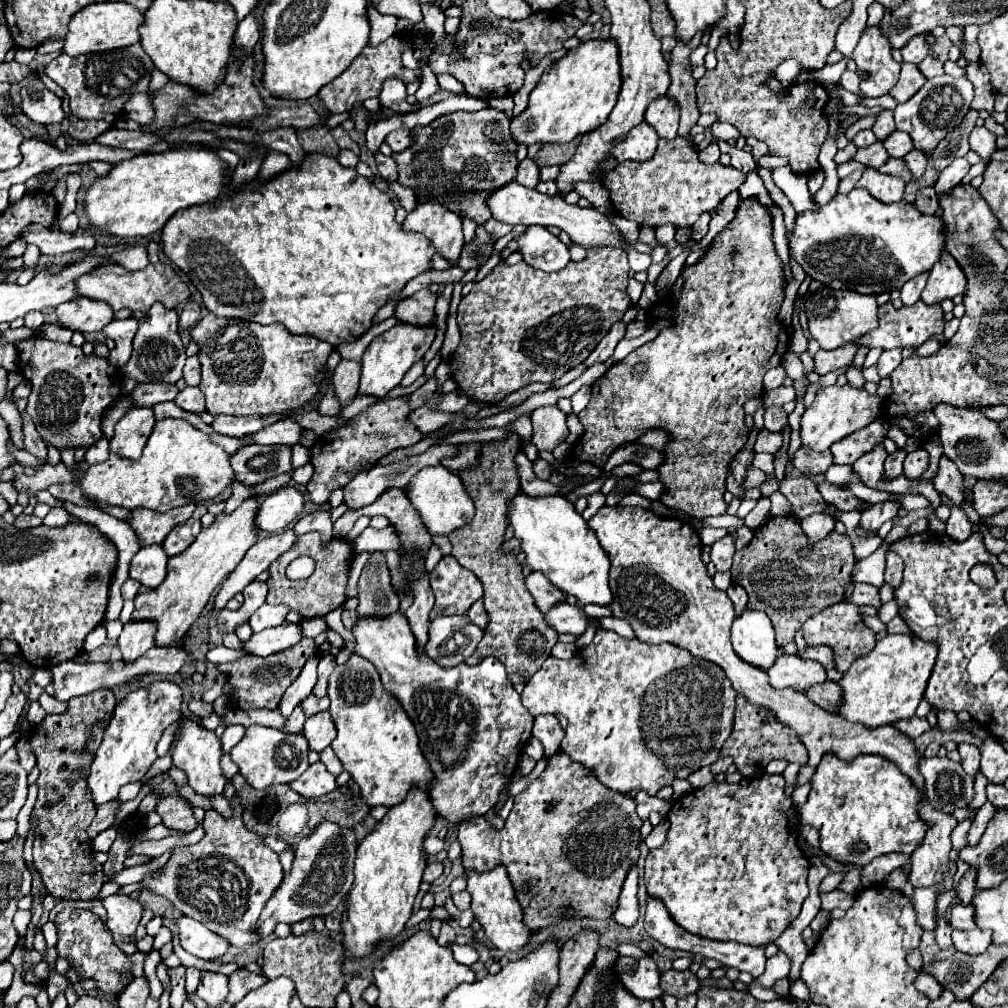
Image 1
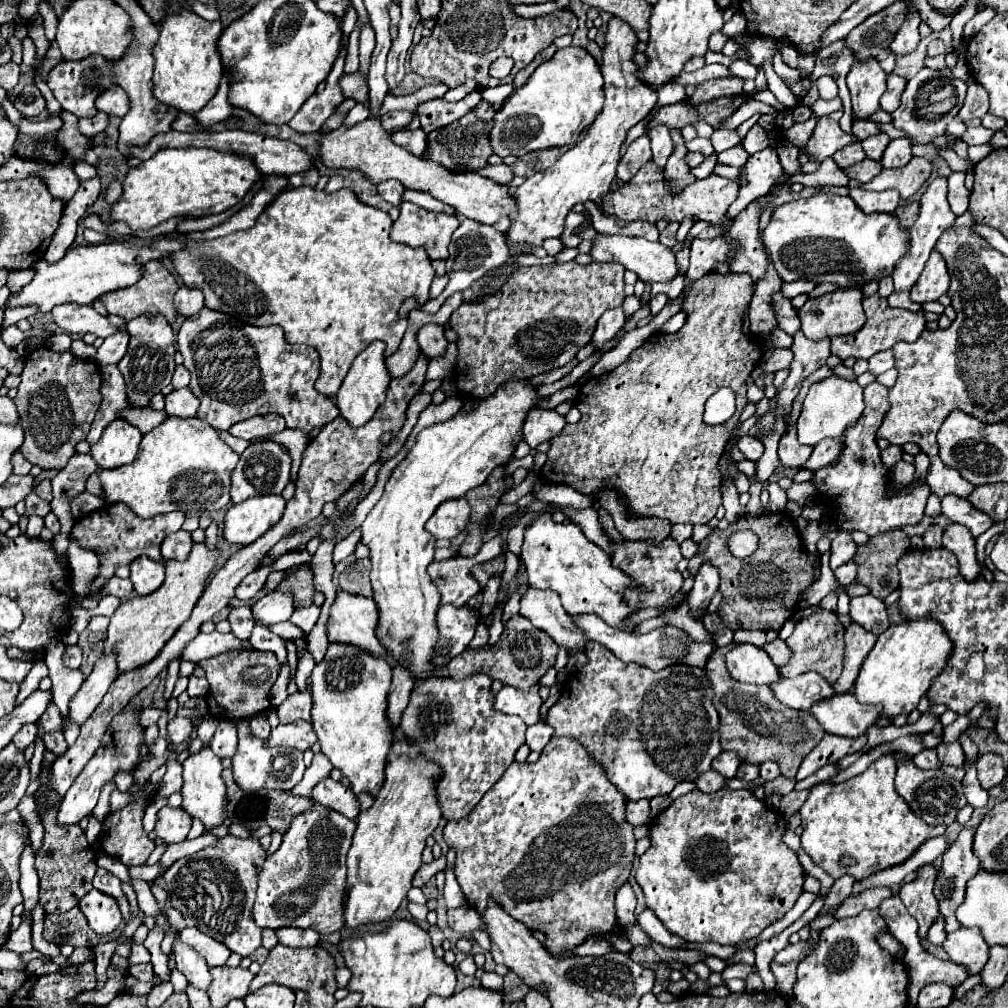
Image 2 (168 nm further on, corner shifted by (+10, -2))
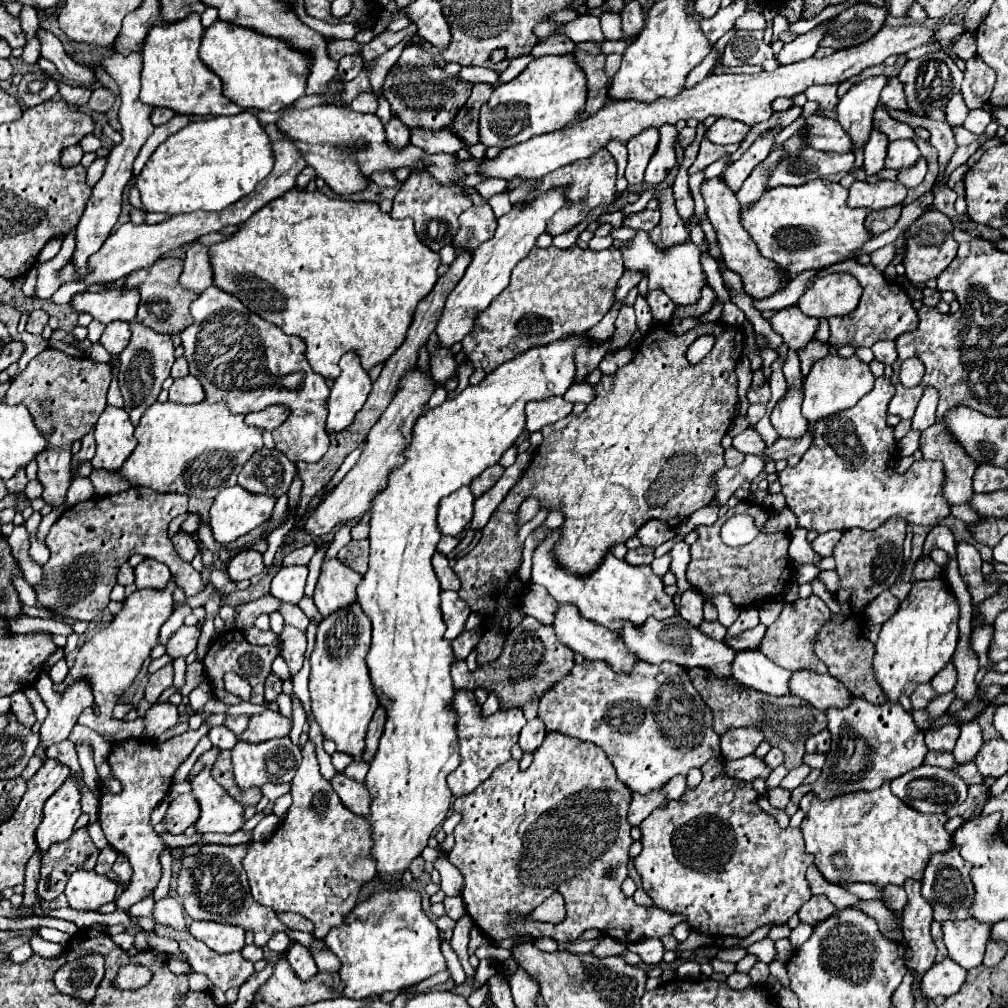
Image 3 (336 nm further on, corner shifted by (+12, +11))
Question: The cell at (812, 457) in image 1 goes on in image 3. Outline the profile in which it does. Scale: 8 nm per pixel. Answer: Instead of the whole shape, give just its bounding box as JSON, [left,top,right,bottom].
[770,389,810,439]

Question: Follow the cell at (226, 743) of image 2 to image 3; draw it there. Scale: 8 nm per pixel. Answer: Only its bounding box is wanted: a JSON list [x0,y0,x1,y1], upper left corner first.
[208,725,238,749]

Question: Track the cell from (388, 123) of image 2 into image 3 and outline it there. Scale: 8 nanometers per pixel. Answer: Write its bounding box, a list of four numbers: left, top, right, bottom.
[386,117,410,147]

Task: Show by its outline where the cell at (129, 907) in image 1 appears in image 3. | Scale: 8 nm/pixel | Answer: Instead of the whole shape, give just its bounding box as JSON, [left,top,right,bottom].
[64,871,118,911]

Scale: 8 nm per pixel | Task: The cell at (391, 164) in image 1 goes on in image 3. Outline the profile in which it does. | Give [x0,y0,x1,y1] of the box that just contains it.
[338,55,364,81]

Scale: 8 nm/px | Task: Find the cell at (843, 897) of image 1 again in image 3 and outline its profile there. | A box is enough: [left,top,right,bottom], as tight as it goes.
[790,923,812,949]

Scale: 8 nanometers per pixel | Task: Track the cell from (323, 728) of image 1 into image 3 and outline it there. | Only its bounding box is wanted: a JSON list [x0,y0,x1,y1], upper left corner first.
[238,711,292,743]

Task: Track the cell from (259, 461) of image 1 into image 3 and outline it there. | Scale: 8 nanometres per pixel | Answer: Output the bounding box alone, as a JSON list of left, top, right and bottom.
[238,447,296,497]

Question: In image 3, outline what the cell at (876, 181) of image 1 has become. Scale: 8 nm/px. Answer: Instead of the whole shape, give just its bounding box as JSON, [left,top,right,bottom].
[848,179,906,209]

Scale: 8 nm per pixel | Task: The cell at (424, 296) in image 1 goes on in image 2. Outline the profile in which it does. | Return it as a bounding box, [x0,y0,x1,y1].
[418,324,446,358]

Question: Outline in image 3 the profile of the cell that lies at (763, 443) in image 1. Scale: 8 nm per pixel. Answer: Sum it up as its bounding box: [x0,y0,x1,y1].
[732,427,766,455]

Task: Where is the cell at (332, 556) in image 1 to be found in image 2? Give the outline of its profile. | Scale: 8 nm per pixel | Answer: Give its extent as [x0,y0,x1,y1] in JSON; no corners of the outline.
[278,568,314,608]

